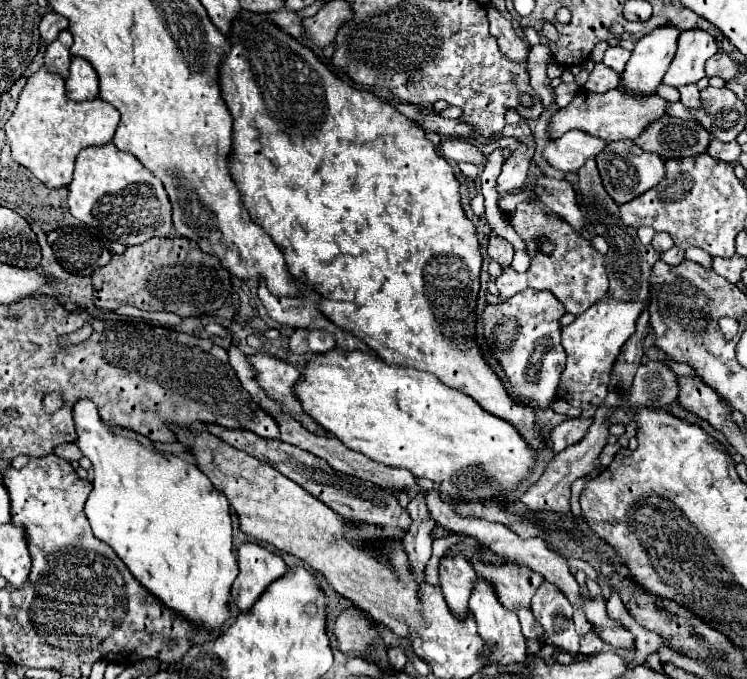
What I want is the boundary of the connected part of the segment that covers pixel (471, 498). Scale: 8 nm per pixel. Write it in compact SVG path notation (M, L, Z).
M328 350L308 362L306 372L296 384L304 412L320 426L344 442L350 450L362 452L368 458L410 470L418 478L428 478L442 498L452 502L488 502L492 498L512 498L534 476L538 466L536 450L522 438L522 434L504 418L484 412L468 394L444 386L434 374L390 366L374 352L346 352Z

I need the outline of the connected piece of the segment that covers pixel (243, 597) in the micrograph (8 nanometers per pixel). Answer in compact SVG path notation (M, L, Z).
M242 544L238 548L240 574L232 584L232 598L240 612L248 612L260 594L288 572L286 562L258 544Z

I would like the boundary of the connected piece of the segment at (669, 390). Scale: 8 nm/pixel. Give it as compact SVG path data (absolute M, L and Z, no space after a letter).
M650 360L640 364L634 382L630 386L630 406L668 406L678 398L678 376L662 360Z

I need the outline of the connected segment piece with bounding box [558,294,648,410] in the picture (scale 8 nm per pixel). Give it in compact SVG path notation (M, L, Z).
M606 294L602 300L592 304L584 314L580 314L570 326L562 328L562 346L568 354L568 360L560 378L558 398L568 400L572 406L578 406L582 410L588 408L596 410L598 406L602 406L608 394L614 360L620 354L622 344L634 334L636 318L642 314L646 306L648 302L640 300L622 302Z

